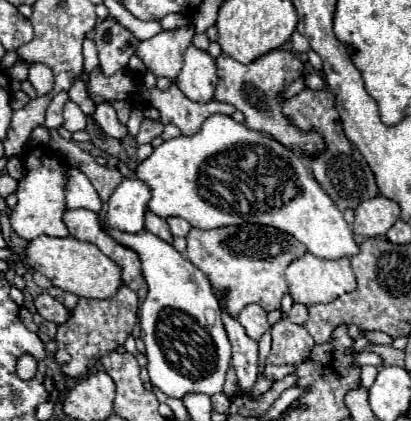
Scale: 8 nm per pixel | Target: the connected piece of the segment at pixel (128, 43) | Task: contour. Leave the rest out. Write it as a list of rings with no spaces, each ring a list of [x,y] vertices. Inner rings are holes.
[[[106,18],[94,28],[94,44],[100,54],[100,70],[104,76],[112,76],[128,66],[130,56],[136,52],[138,38],[134,38],[114,18]]]

